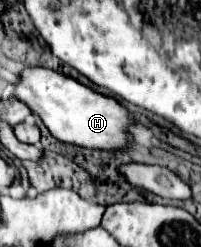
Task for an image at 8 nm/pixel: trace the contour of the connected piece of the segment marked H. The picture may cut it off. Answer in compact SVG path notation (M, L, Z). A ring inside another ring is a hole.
M26 67L20 75L16 97L44 121L48 131L58 141L104 151L122 151L130 147L130 111L116 99L100 95L72 77L66 77L52 69Z

